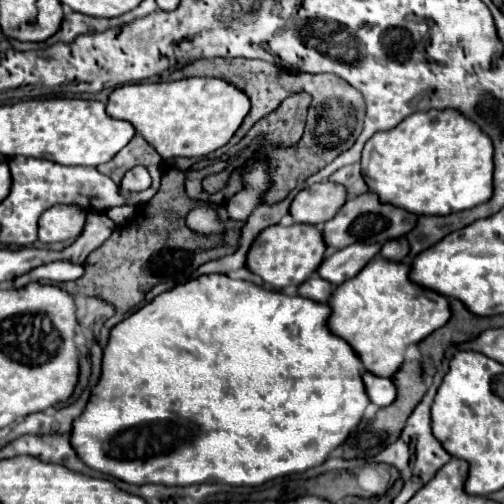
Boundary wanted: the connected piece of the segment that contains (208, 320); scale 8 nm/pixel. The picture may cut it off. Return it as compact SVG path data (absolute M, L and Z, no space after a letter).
M208 274L186 284L180 284L160 296L150 304L124 318L110 330L110 340L102 356L102 372L98 384L92 388L90 400L84 412L72 424L72 448L80 460L102 474L110 474L126 484L162 484L162 486L192 486L192 484L230 484L230 486L260 486L272 478L304 472L308 468L320 466L326 456L340 446L348 432L360 422L366 406L370 404L364 394L364 384L360 378L362 364L354 350L344 344L326 328L330 308L326 304L312 302L302 296L284 296L280 292L270 292L266 288L254 286L244 280L232 280L224 274Z

